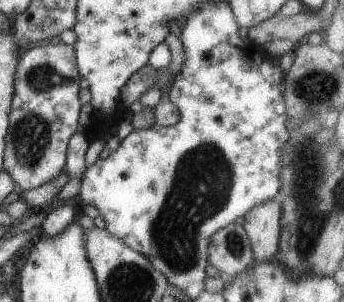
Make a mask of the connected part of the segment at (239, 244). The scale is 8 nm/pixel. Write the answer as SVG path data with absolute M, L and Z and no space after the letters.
M233 221L210 237L207 261L217 271L233 277L254 261L245 230Z

